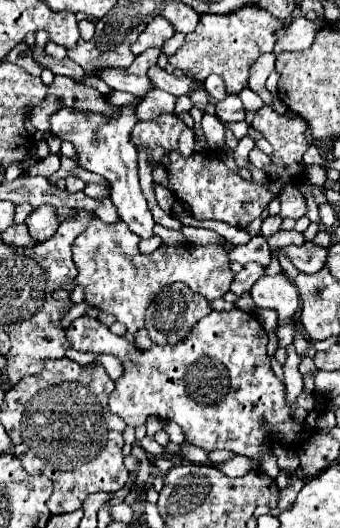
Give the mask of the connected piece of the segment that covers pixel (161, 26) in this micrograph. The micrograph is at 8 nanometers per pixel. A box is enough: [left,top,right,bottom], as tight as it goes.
[131,16,175,56]

